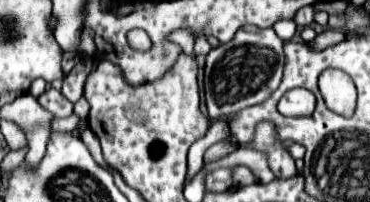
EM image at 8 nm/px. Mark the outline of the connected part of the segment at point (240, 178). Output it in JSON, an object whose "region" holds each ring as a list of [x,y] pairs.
{"region":[[[237,165],[233,169],[233,185],[249,185],[249,183],[255,183],[255,177],[251,173],[249,167],[243,167],[243,165]]]}

